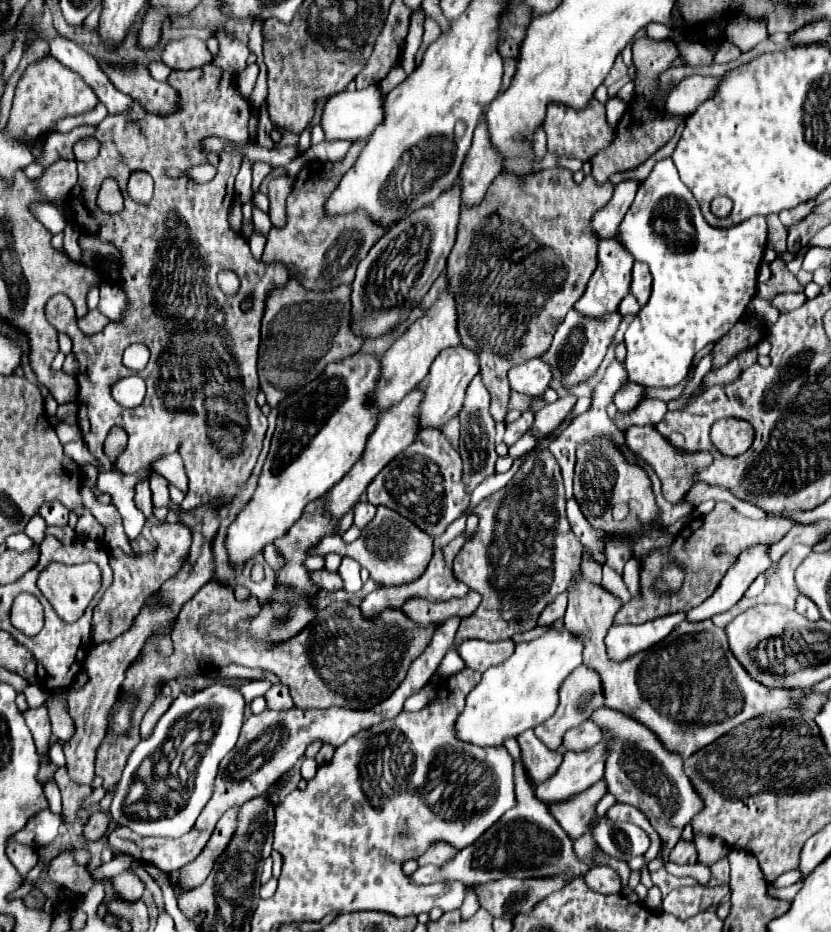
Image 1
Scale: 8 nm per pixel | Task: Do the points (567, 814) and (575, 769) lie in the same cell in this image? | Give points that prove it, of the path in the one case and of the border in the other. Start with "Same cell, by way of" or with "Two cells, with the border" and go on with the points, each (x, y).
Two cells, with the border (550, 805), (569, 801), (570, 798), (577, 797), (578, 794), (587, 790), (591, 785), (603, 780)

